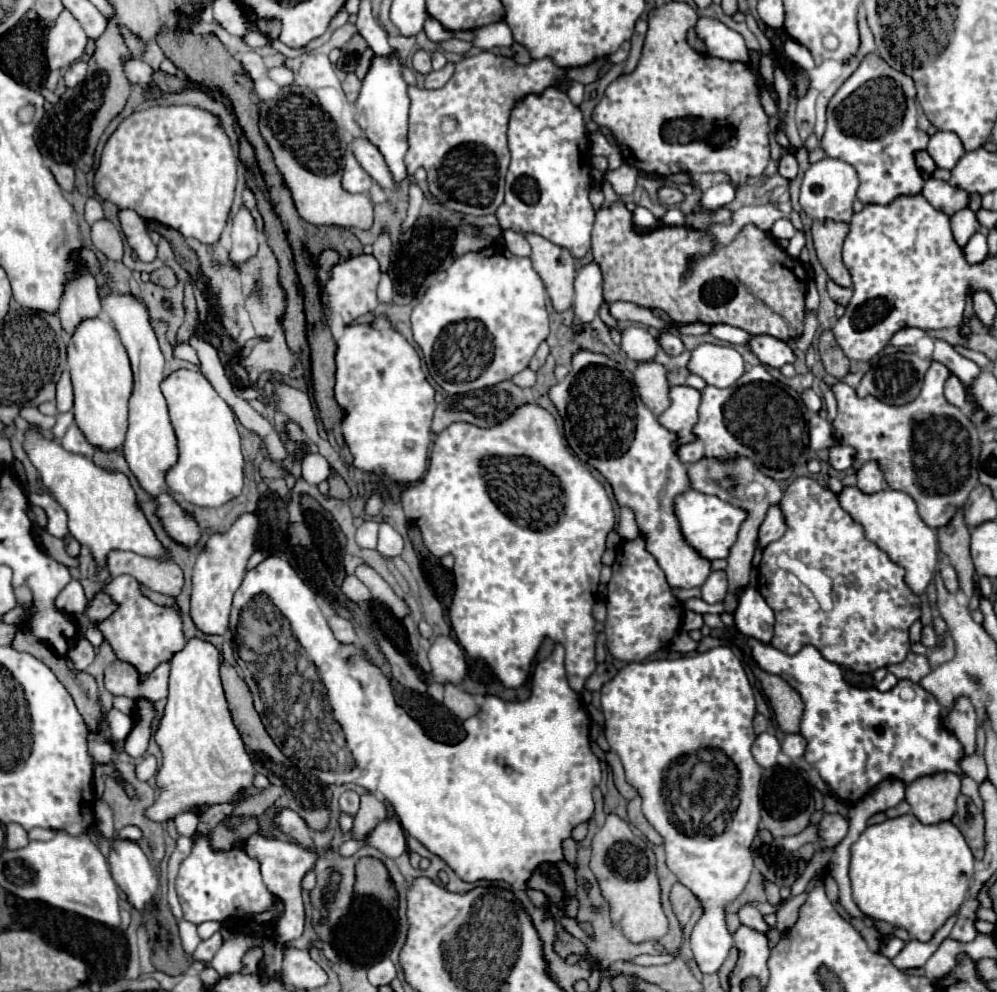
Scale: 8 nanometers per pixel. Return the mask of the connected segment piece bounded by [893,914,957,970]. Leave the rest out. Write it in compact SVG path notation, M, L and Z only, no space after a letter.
M957 914L951 916L935 934L929 942L919 942L919 940L911 940L903 946L903 950L893 958L893 964L901 970L909 970L909 968L923 968L925 962L935 954L935 950L939 948L939 944L949 936L953 924L957 922Z

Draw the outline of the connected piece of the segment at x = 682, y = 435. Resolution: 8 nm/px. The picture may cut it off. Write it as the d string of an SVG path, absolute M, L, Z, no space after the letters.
M673 386L671 388L671 406L659 416L659 422L679 436L681 444L695 440L693 428L699 422L699 404L701 392L691 386Z

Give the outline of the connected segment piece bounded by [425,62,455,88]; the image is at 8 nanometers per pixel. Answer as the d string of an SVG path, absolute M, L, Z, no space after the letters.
M447 62L439 72L429 72L425 76L425 88L441 88L451 78L453 72L455 72L455 64L453 62Z

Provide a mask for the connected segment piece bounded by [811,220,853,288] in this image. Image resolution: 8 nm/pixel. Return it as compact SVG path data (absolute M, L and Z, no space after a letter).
M823 220L823 222L813 222L811 230L813 230L817 258L823 264L823 268L827 270L829 278L843 288L851 288L853 286L851 274L847 272L847 268L841 260L841 246L843 246L845 236L849 234L849 224Z

